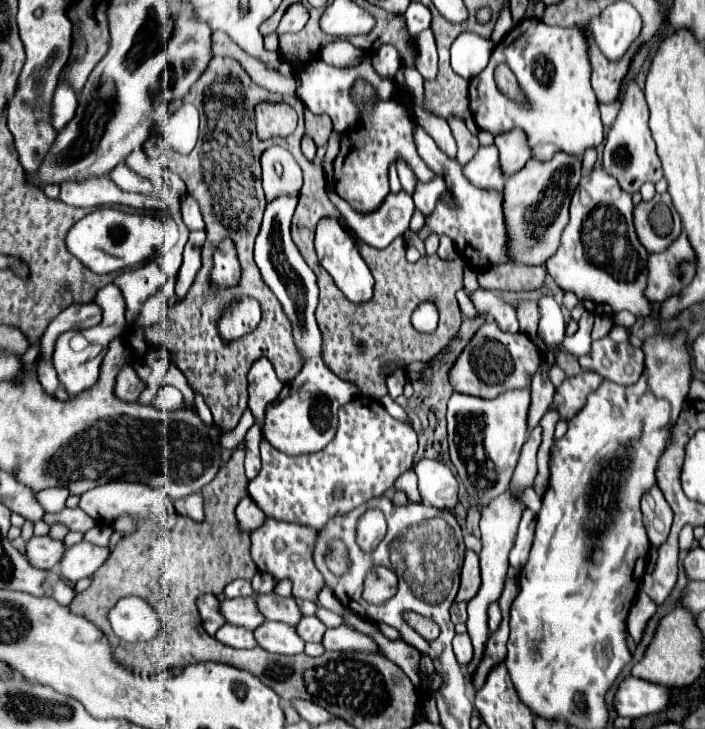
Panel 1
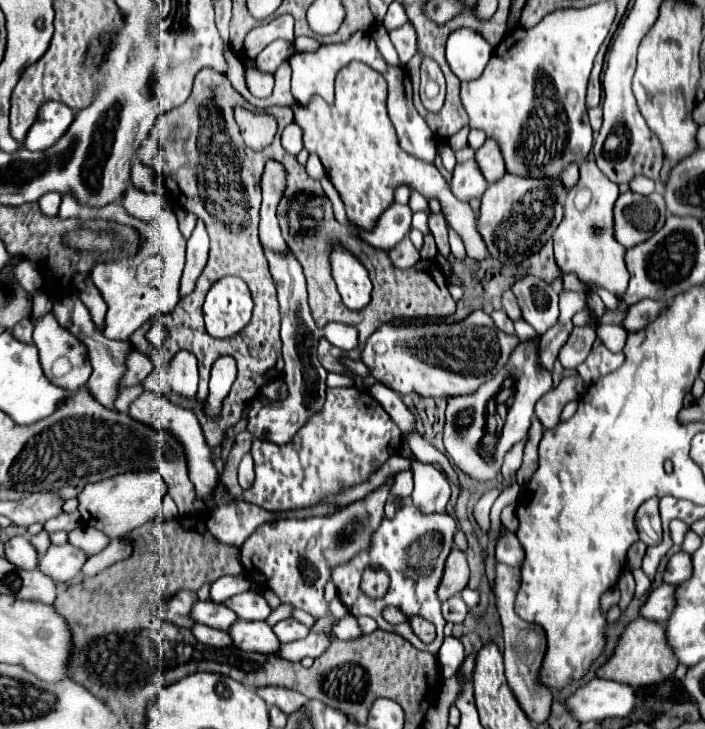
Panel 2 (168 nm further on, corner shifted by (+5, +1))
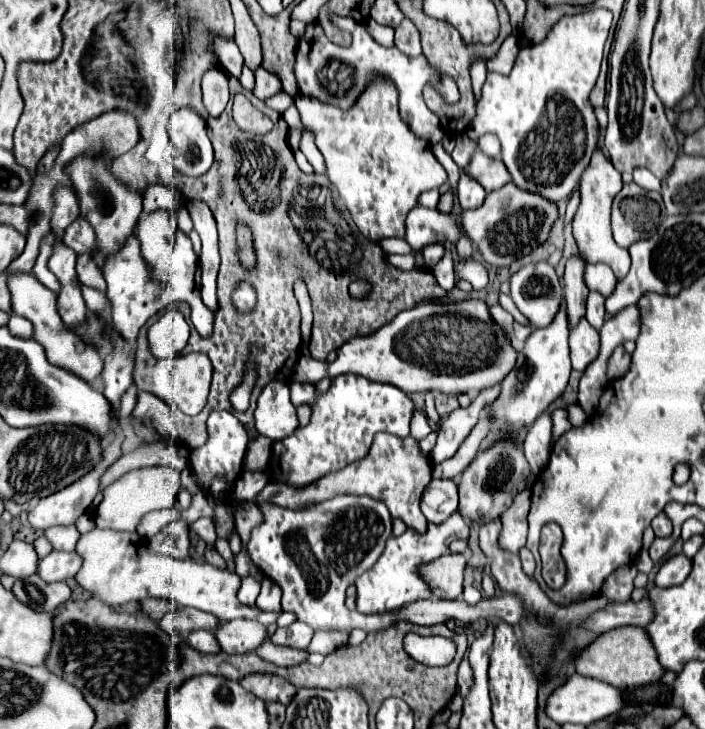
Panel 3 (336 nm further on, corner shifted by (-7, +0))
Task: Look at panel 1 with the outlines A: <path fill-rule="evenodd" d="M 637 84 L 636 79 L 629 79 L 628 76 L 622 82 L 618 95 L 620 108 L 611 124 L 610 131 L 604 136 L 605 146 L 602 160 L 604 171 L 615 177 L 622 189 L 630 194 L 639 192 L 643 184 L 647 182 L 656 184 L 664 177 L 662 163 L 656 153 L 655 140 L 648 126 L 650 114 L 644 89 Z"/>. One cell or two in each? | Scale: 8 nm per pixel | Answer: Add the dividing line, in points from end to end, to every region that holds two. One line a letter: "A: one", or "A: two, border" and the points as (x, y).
A: one

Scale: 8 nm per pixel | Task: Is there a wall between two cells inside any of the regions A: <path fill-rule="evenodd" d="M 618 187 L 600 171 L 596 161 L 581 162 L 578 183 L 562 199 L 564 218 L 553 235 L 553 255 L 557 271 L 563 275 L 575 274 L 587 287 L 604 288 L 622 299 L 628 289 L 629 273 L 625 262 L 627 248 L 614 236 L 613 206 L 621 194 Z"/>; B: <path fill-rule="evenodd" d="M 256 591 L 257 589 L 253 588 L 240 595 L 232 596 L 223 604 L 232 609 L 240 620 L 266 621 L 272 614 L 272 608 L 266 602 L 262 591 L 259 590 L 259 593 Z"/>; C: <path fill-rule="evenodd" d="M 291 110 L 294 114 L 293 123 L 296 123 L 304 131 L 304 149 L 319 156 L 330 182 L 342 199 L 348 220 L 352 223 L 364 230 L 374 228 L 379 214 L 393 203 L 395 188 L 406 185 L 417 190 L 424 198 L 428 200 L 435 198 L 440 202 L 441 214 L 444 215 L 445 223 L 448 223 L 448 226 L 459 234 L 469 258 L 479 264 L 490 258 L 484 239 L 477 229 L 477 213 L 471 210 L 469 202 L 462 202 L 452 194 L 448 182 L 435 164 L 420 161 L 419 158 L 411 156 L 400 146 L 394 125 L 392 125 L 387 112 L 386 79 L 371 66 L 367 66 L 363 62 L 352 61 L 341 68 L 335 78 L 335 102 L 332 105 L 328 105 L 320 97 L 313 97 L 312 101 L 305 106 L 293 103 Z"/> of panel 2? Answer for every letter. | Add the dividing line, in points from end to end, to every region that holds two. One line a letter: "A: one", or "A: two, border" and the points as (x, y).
A: one
B: one
C: one

